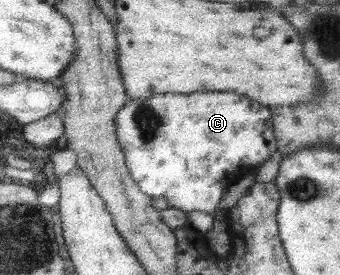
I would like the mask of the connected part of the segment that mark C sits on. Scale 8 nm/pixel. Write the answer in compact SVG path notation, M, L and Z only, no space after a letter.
M204 90L189 94L183 93L159 93L148 99L130 98L126 105L119 111L117 115L117 134L120 146L124 149L127 165L131 171L132 178L144 193L150 197L165 197L169 207L182 210L186 215L191 211L200 211L214 216L218 210L218 203L224 197L226 189L234 183L238 183L250 171L264 164L266 161L272 160L278 154L278 141L275 136L275 122L273 121L273 113L271 108L262 105L260 102L254 101L251 97L236 92L217 92L216 90Z

